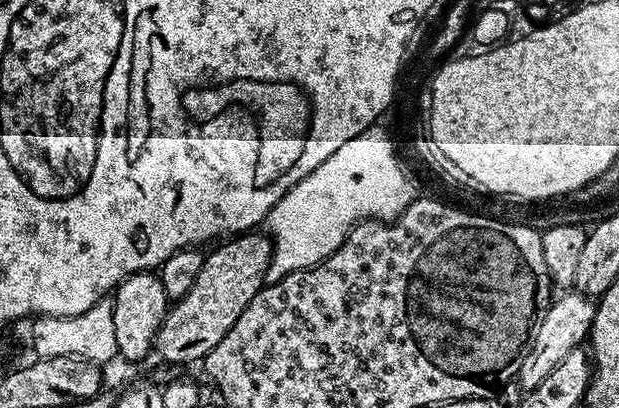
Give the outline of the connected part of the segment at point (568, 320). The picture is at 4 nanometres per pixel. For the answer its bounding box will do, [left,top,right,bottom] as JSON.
[516,292,595,391]

